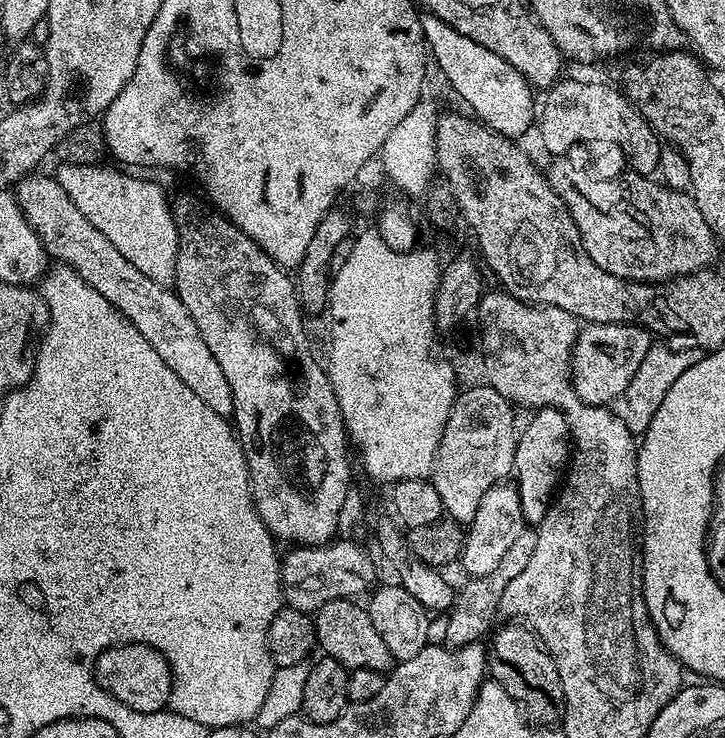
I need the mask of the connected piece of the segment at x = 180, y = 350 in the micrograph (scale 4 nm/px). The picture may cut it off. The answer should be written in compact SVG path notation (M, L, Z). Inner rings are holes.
M29 174L15 185L14 195L22 214L30 222L30 226L38 234L38 238L44 244L44 250L53 261L61 265L73 268L83 280L110 306L114 306L128 321L158 350L158 358L214 410L214 414L225 418L231 417L234 398L230 390L230 384L226 382L226 374L222 374L222 366L210 354L210 346L202 342L198 334L198 326L194 326L194 318L190 318L190 310L182 306L182 302L176 297L171 287L165 286L154 278L146 278L134 262L126 262L122 254L106 238L104 232L99 232L92 225L90 218L74 206L70 194L66 194L64 185L51 175L38 176Z

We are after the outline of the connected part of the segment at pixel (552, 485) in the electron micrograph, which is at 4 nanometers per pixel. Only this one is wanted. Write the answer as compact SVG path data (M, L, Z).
M542 408L533 413L532 421L519 429L513 466L525 525L539 526L561 487L562 477L570 463L570 437L566 418L557 408Z

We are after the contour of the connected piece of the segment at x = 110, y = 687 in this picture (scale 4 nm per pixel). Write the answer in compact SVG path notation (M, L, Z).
M115 644L96 659L96 681L108 695L135 712L164 712L172 693L172 671L166 658L149 644Z

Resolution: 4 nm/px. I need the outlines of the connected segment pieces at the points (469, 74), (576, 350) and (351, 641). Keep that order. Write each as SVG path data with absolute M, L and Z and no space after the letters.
M431 14L420 16L420 25L424 35L427 51L436 59L442 75L448 79L448 84L468 103L467 111L481 124L492 131L509 138L520 138L528 127L533 127L534 113L537 111L537 101L532 101L533 85L506 58L498 58L494 50L486 50L486 46L478 46L466 34L458 34L442 18Z
M584 324L572 347L570 375L572 385L587 404L611 405L630 386L630 378L638 374L646 350L654 343L653 333L639 324Z
M352 598L326 602L326 606L314 613L314 623L319 651L342 662L344 668L365 668L387 673L393 667L394 661L390 650L386 642L382 642L378 630L374 630L374 622L370 622L370 614L363 603Z

